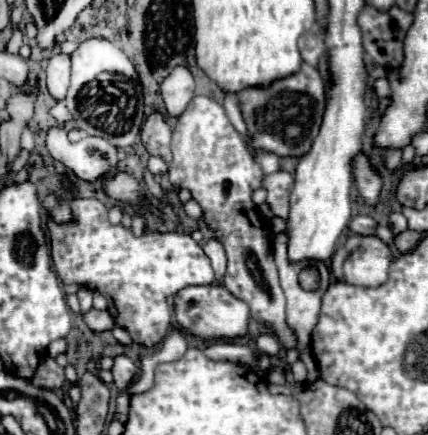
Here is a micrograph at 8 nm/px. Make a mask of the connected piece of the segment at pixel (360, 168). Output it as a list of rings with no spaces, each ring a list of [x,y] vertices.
[[[362,153],[354,159],[354,179],[356,179],[360,195],[366,199],[366,203],[370,203],[370,205],[378,203],[380,189],[382,189],[382,179],[370,167],[370,161]]]

